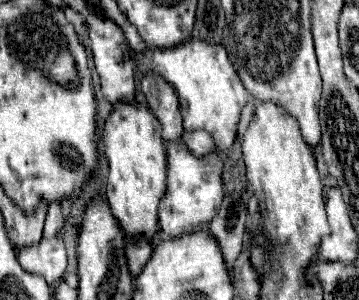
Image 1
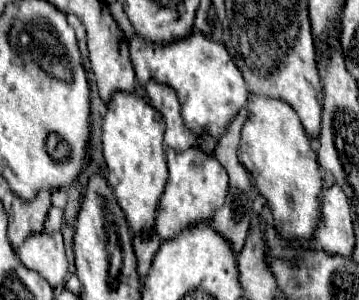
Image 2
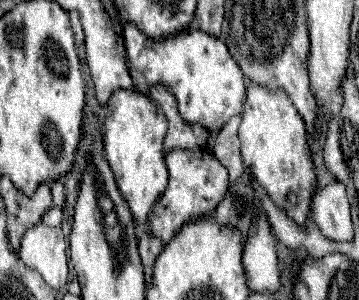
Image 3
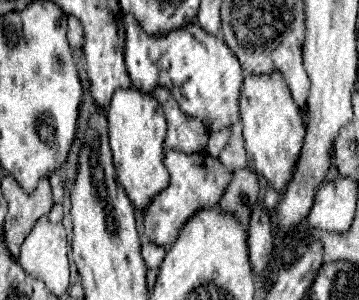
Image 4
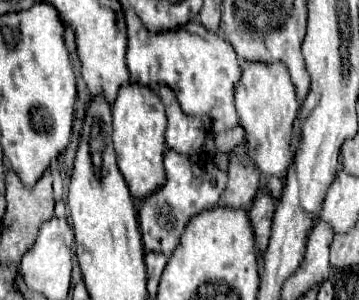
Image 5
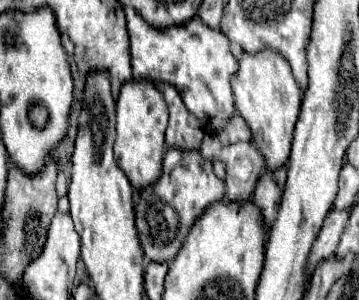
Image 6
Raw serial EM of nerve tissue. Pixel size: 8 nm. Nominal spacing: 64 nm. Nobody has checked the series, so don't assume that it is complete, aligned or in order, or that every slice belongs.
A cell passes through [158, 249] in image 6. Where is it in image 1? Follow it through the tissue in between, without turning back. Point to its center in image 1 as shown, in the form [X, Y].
[196, 191]

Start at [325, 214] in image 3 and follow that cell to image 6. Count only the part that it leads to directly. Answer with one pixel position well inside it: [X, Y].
[351, 183]

